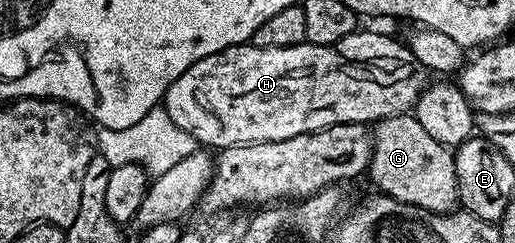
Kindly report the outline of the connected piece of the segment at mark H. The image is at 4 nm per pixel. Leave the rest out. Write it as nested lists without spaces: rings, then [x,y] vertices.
[[[357,29],[345,39],[333,43],[330,47],[314,45],[305,41],[293,47],[256,48],[252,46],[251,42],[246,42],[238,44],[237,47],[222,49],[218,53],[214,53],[210,57],[202,57],[202,61],[190,65],[190,69],[186,69],[186,73],[182,73],[182,77],[178,77],[178,81],[174,81],[174,85],[170,85],[170,89],[164,94],[162,106],[165,111],[170,113],[170,119],[174,121],[174,125],[178,125],[178,129],[186,129],[186,133],[190,133],[190,137],[194,137],[197,144],[203,145],[208,149],[213,149],[212,147],[223,149],[226,147],[237,147],[238,145],[250,145],[251,143],[265,143],[266,141],[286,141],[290,137],[298,137],[302,133],[325,131],[327,127],[333,127],[339,123],[372,125],[375,124],[377,119],[385,119],[391,115],[402,115],[411,112],[416,106],[417,98],[423,93],[429,82],[429,70],[416,59],[411,49],[401,40],[399,43],[398,40],[391,39],[388,35],[379,35],[376,31]]]

